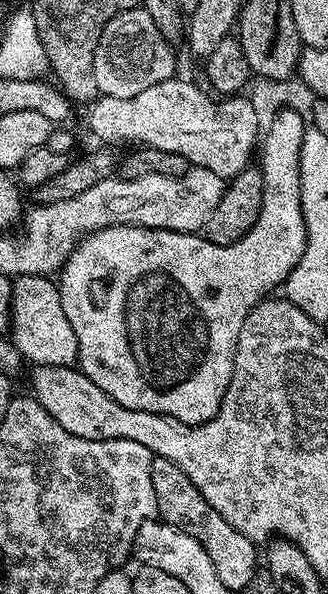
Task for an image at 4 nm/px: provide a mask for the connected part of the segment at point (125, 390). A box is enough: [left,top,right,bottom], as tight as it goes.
[57,108,307,425]

